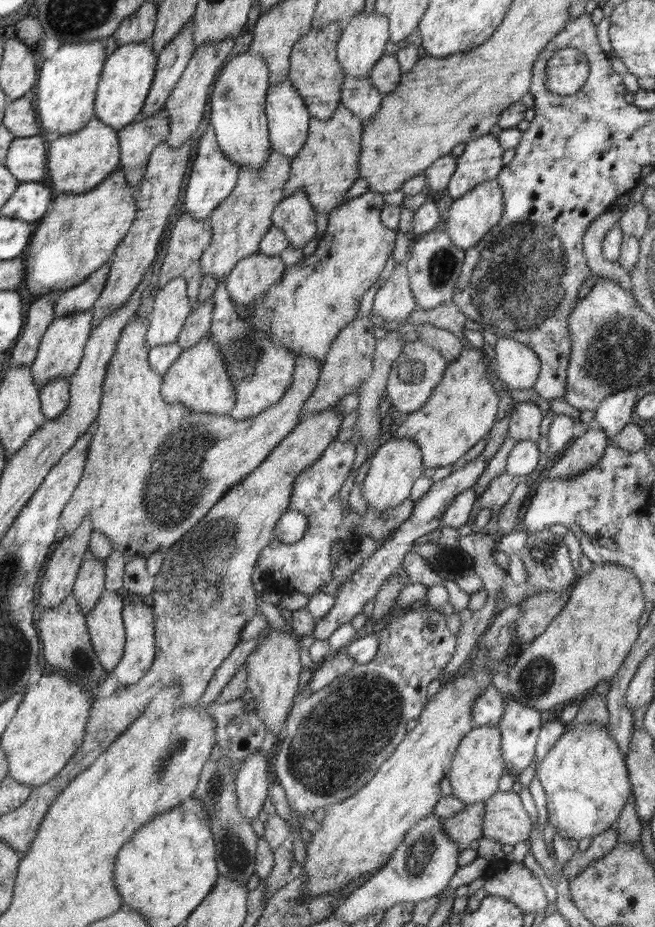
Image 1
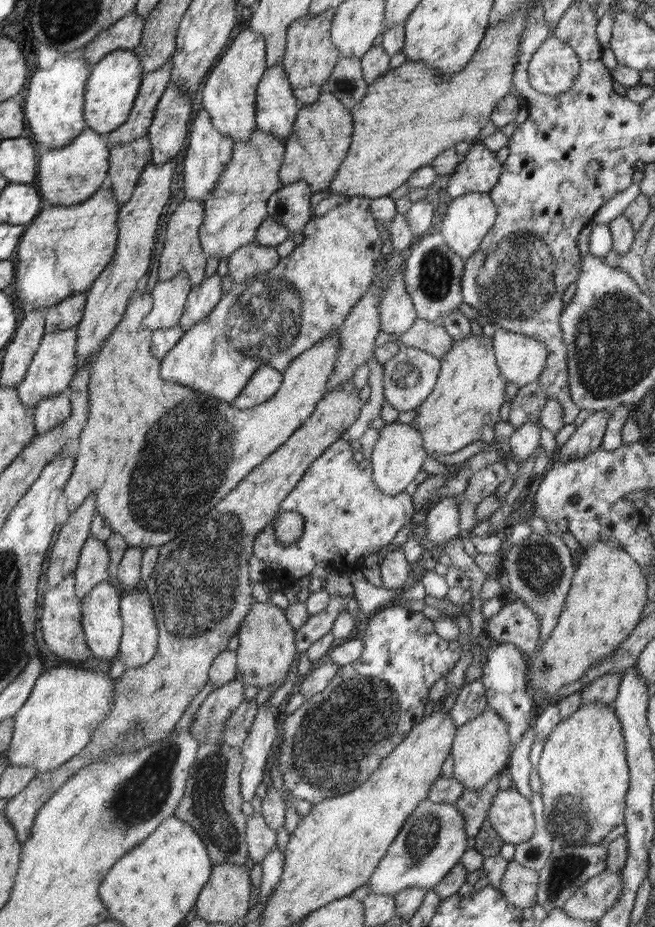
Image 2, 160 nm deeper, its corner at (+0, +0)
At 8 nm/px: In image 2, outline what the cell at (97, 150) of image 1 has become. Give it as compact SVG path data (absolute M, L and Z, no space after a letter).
M86 127L70 144L54 150L41 150L37 160L38 192L46 205L67 206L90 198L107 178L109 148L103 134Z

